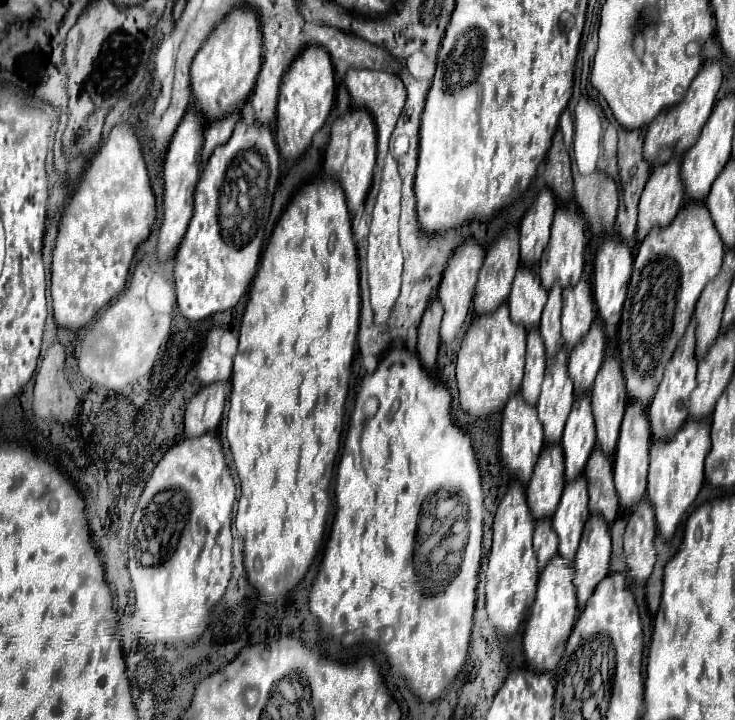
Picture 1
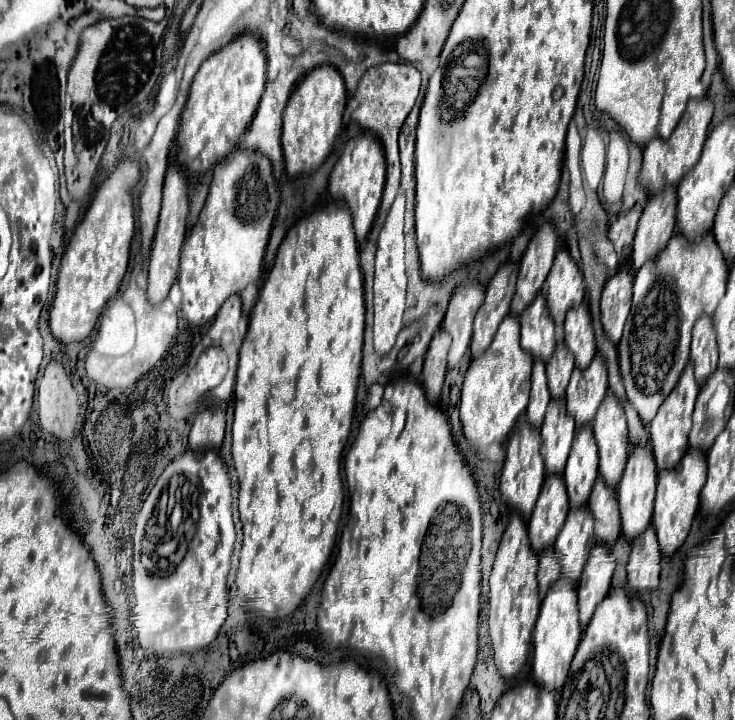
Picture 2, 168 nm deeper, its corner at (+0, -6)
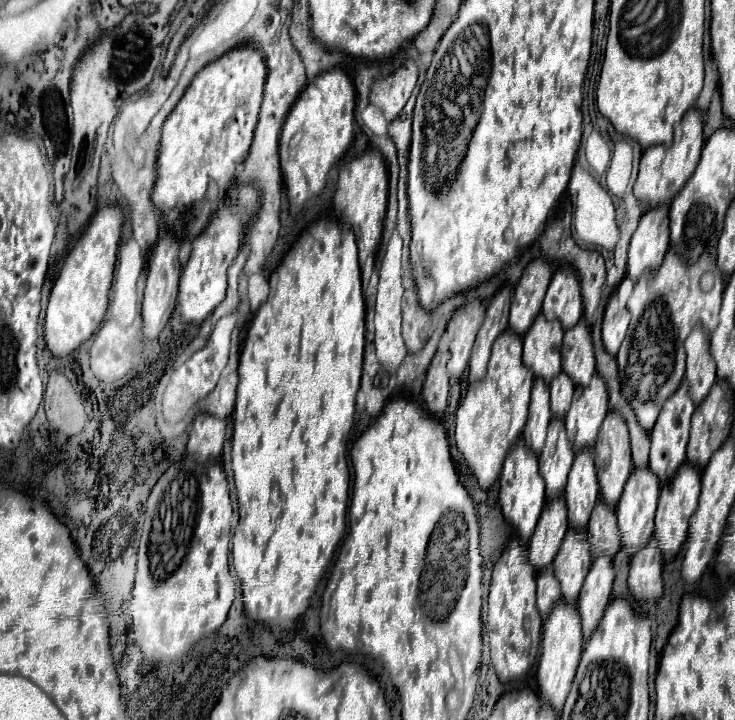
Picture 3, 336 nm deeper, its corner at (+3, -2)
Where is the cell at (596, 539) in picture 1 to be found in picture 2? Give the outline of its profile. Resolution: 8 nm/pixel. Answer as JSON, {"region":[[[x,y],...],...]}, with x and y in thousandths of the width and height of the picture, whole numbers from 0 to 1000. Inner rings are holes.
{"region":[[[810,756],[804,761],[804,772],[799,775],[799,789],[793,789],[793,800],[785,811],[788,825],[788,858],[796,872],[812,844],[812,839],[823,831],[831,817],[831,800],[837,792],[837,775],[829,761],[820,756]]]}

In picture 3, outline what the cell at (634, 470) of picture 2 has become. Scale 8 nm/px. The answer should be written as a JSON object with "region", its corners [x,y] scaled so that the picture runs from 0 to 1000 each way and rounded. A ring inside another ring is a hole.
{"region":[[[865,650],[849,678],[849,686],[838,703],[838,714],[841,714],[841,733],[844,733],[844,744],[846,744],[846,764],[854,769],[868,767],[871,761],[876,761],[876,756],[882,756],[882,747],[887,747],[890,739],[890,711],[893,711],[893,700],[895,700],[895,686],[898,686],[898,667],[890,661],[890,656],[884,650]]]}

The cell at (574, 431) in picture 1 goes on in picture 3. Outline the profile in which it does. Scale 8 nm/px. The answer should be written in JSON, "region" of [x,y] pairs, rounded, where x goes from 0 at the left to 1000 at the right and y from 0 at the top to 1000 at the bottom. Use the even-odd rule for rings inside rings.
{"region":[[[803,625],[786,628],[778,656],[770,672],[770,703],[773,703],[773,725],[776,733],[792,736],[800,728],[800,717],[811,703],[811,692],[816,692],[814,664],[808,650],[808,636]]]}

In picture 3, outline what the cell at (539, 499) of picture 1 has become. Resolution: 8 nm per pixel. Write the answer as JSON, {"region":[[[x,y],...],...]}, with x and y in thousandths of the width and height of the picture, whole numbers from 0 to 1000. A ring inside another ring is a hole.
{"region":[[[751,692],[743,697],[729,739],[718,756],[721,767],[718,778],[732,794],[735,789],[746,789],[746,783],[751,783],[770,739],[773,739],[773,719],[767,692]]]}

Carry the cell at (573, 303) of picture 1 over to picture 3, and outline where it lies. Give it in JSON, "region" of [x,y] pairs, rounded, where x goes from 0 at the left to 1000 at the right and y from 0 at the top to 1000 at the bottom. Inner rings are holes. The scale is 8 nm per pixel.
{"region":[[[789,442],[781,456],[773,456],[765,475],[765,514],[778,525],[784,536],[800,536],[800,528],[808,522],[808,486],[803,456]]]}

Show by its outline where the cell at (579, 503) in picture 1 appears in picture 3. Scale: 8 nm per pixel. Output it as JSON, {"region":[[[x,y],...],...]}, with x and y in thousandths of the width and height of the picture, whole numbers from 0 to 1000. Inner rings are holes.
{"region":[[[776,733],[751,783],[751,792],[756,794],[756,803],[762,806],[765,814],[765,831],[773,839],[784,839],[795,803],[803,792],[803,783],[805,783],[805,769],[797,736],[781,739]]]}

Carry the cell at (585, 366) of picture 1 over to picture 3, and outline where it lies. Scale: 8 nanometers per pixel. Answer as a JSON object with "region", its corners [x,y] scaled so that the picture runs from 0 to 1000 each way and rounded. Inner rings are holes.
{"region":[[[816,519],[805,522],[797,539],[784,539],[778,567],[770,578],[770,597],[778,606],[781,628],[808,622],[816,589],[827,575],[827,542]]]}

